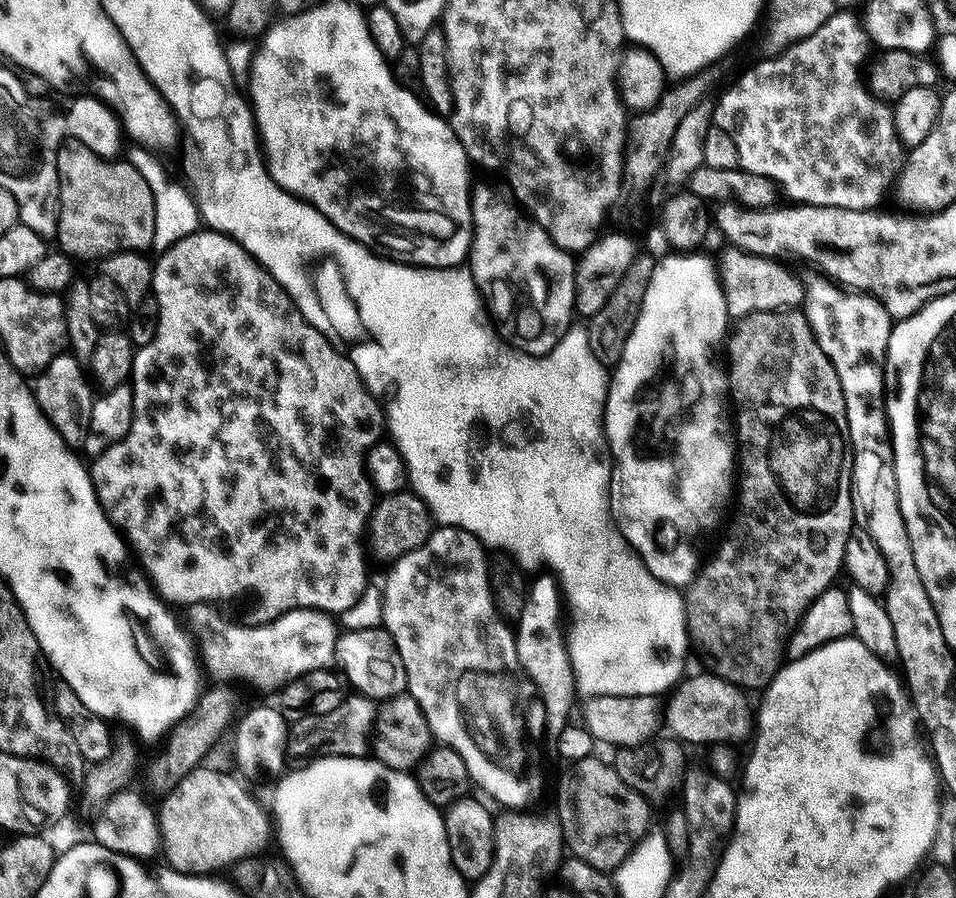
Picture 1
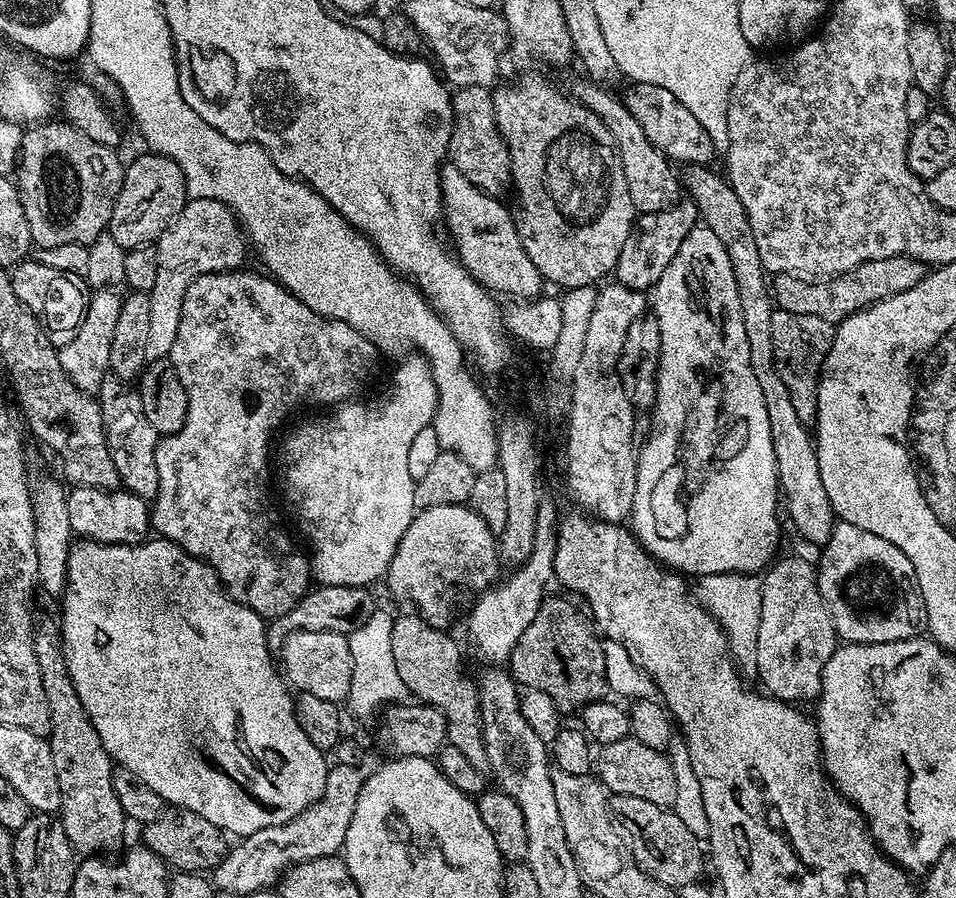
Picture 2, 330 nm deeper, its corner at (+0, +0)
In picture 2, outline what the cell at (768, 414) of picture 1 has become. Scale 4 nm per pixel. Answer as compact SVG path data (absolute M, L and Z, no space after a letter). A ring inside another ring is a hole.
M779 310L772 313L770 338L776 369L782 382L786 382L786 390L790 390L790 402L794 402L794 410L798 410L798 418L806 422L815 421L816 418L820 372L826 367L828 351L834 337L836 337L835 327L830 322L826 322L826 318Z

